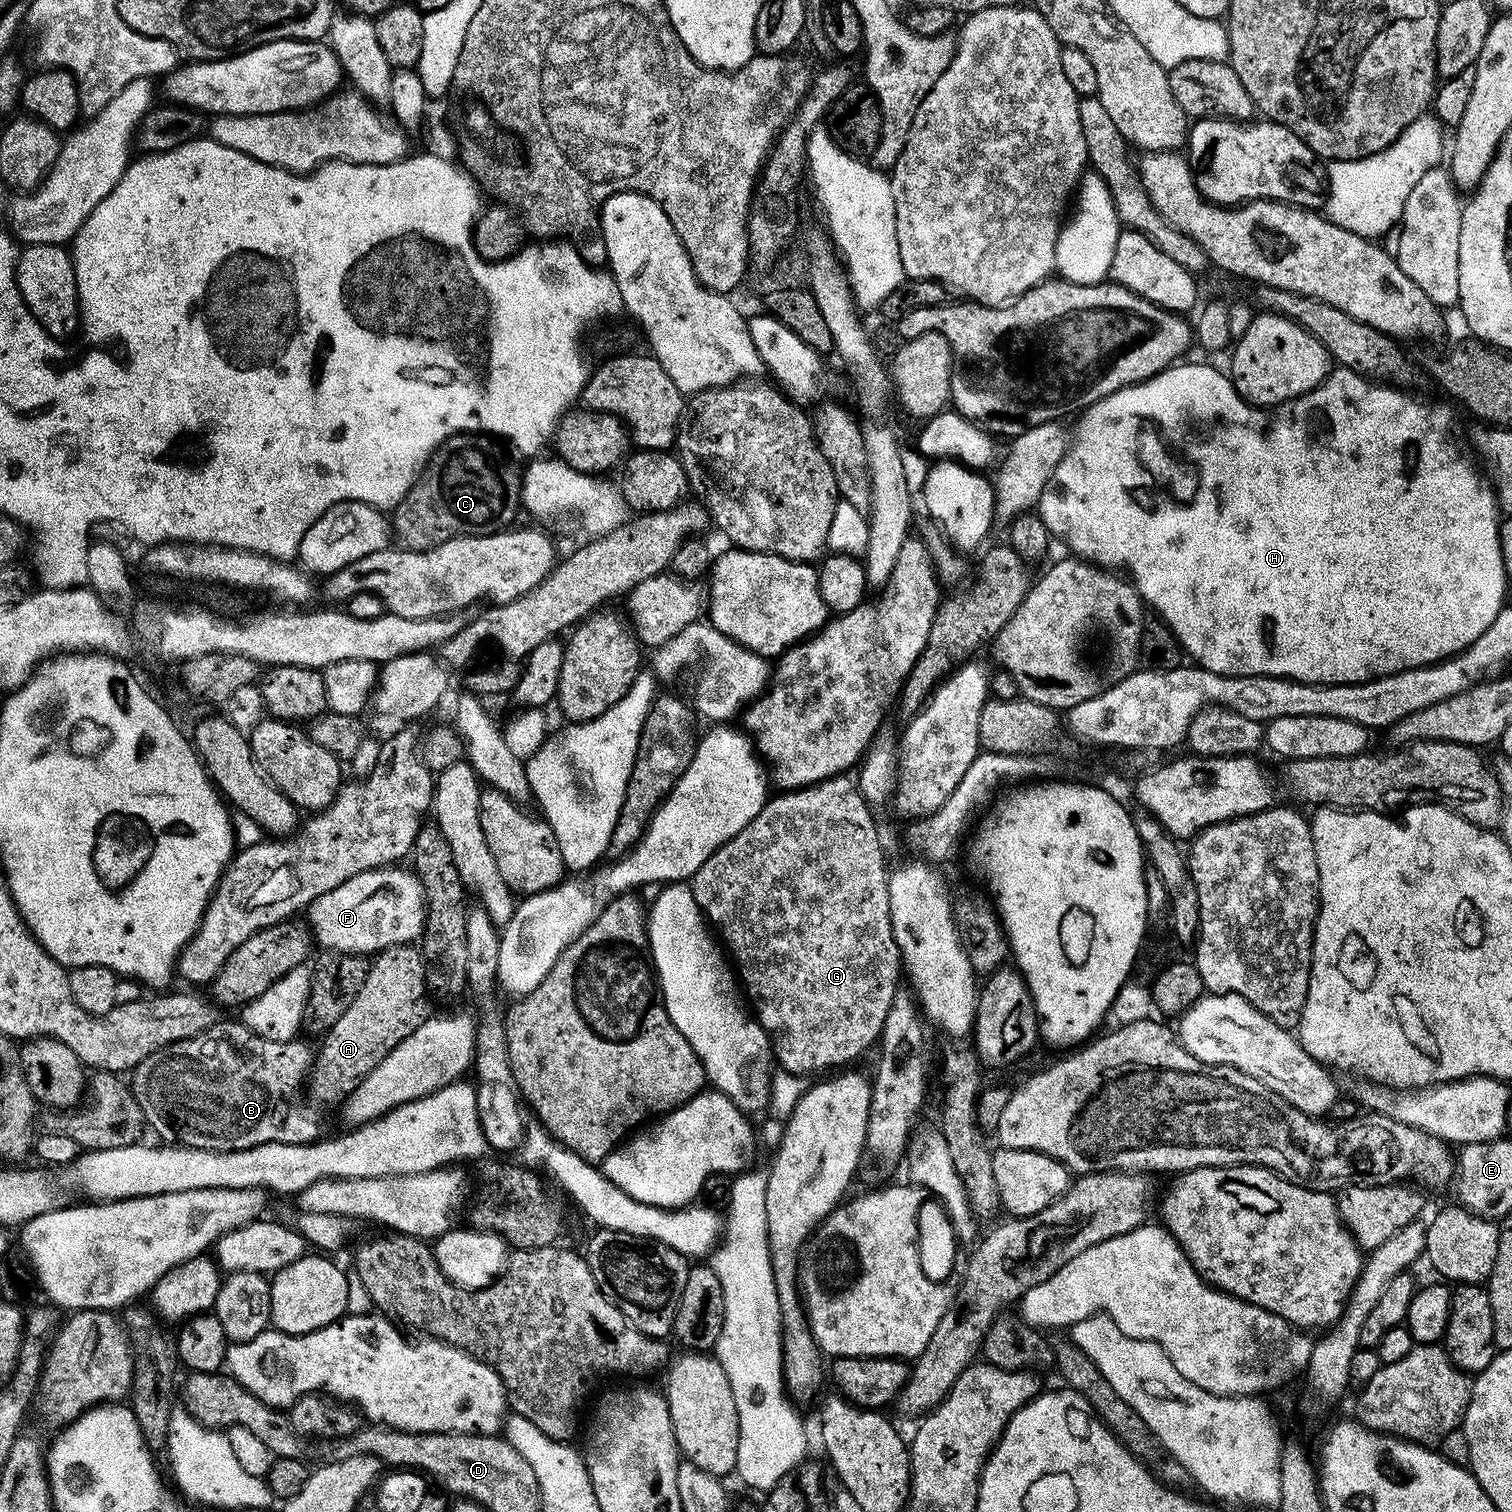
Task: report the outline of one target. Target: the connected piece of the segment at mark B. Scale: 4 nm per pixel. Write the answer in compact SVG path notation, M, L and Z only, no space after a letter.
M220 1022L215 1028L168 1044L148 1058L142 1058L130 1072L132 1094L144 1111L147 1127L151 1131L153 1128L164 1142L225 1152L242 1151L263 1143L310 1144L319 1141L322 1133L317 1109L311 1103L300 1101L300 1092L302 1096L314 1063L313 1049L308 1049L302 1041L297 1038L283 1044L254 1034L243 1022Z

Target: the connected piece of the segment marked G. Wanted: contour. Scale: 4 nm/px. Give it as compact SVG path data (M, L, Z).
M847 775L833 776L831 780L824 780L820 784L784 790L776 794L780 796L773 795L764 805L764 809L745 828L738 830L734 838L730 838L721 848L714 850L714 854L710 854L710 858L706 858L706 862L702 862L702 866L698 866L698 870L690 878L690 887L700 911L704 913L709 925L715 928L716 924L715 931L718 936L720 931L719 939L730 956L732 951L731 959L734 961L739 983L750 1004L752 999L751 1007L754 1009L756 1019L759 1020L765 1032L778 1041L779 1051L781 1048L785 1052L783 1067L796 1074L820 1072L831 1064L844 1064L847 1060L852 1060L866 1051L872 1043L873 1047L881 1039L883 1024L886 1022L891 1002L894 1000L896 990L902 984L900 982L902 961L890 922L890 890L888 889L890 872L887 867L884 869L886 850L880 845L880 828L872 817L873 809L864 799L857 781L848 779Z

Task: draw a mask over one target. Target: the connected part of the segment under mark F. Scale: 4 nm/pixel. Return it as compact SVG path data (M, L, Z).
M404 866L371 868L369 872L354 874L354 878L346 878L342 886L334 886L334 890L309 904L306 924L313 941L327 951L357 954L379 954L395 944L419 941L428 910L423 882L416 872L400 867Z

